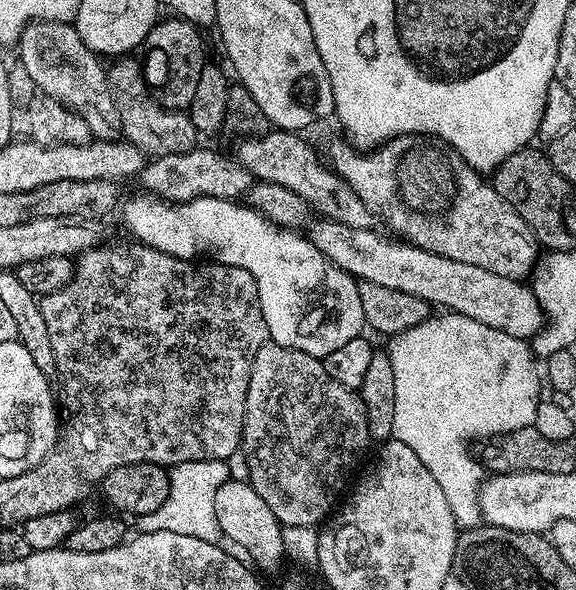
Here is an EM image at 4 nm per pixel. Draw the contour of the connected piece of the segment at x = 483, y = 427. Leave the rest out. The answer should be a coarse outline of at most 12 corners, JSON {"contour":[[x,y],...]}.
{"contour":[[448,311],[388,338],[393,437],[458,519],[469,454],[532,425],[526,338]]}

